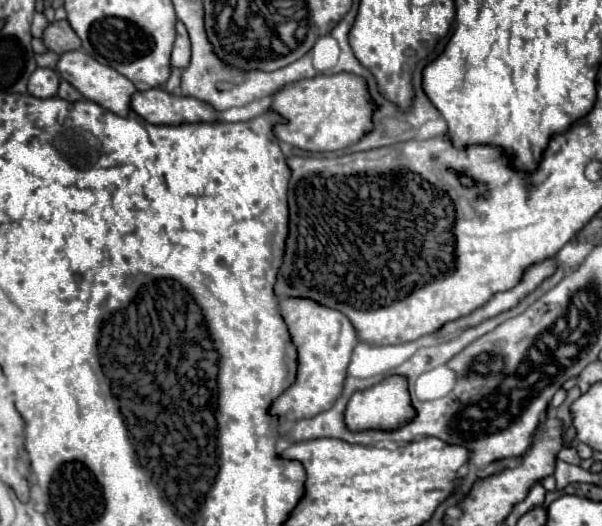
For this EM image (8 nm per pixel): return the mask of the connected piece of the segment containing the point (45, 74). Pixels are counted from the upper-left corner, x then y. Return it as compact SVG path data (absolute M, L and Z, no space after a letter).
M37 68L29 78L29 94L35 98L53 98L59 88L59 74L51 68Z

